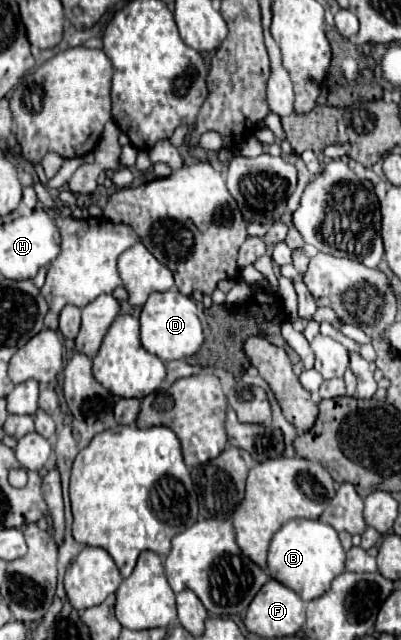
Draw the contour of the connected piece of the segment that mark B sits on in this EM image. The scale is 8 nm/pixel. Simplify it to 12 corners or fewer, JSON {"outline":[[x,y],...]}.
{"outline":[[289,520],[267,574],[305,602],[345,570],[333,526]]}

